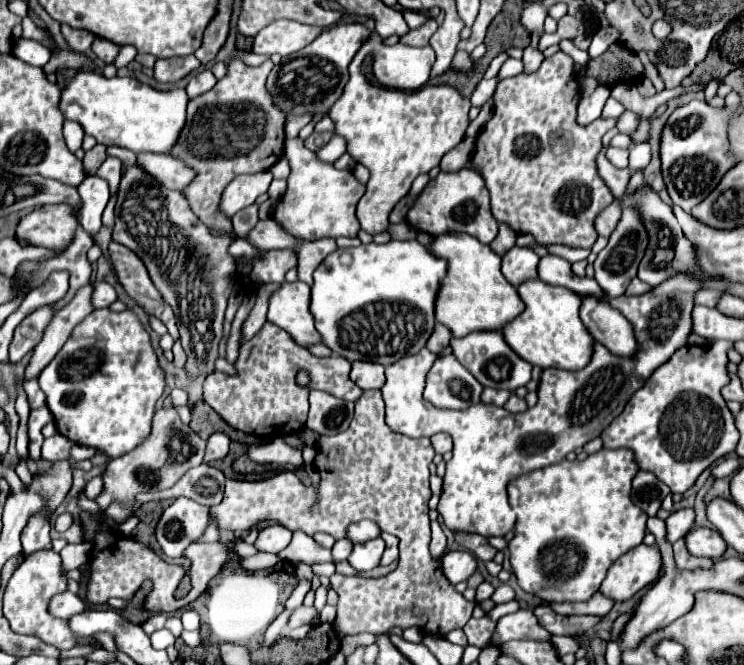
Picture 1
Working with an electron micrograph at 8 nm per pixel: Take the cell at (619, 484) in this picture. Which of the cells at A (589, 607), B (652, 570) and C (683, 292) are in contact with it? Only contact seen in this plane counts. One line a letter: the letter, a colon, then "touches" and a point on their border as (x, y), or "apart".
A: touches (573, 601)
B: touches (615, 561)
C: touches (516, 479)

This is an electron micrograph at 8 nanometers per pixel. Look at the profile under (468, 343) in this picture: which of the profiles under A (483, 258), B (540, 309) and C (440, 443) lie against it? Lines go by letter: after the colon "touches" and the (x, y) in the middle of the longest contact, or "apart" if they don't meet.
A: touches (476, 331)
B: touches (515, 351)
C: apart

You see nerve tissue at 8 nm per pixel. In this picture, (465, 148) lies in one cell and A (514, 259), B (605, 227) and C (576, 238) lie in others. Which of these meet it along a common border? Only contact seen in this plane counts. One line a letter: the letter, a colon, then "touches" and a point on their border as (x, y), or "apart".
A: apart
B: apart
C: touches (473, 150)

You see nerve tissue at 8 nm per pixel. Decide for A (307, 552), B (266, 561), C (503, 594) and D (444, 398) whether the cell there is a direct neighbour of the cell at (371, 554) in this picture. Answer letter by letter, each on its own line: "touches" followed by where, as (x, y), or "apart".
A: apart
B: apart
C: apart
D: apart

